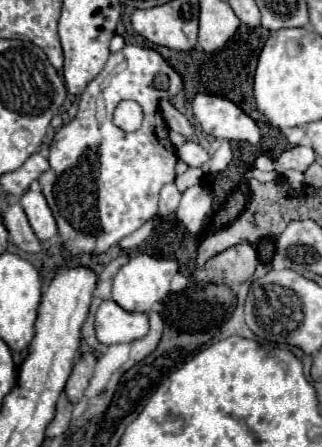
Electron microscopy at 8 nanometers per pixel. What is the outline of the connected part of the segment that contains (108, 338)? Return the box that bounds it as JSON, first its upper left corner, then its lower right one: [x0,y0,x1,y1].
[95,300,149,346]

